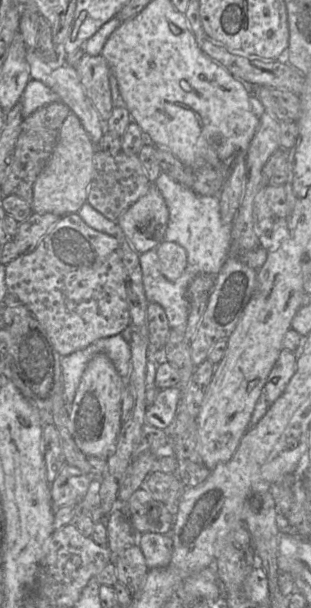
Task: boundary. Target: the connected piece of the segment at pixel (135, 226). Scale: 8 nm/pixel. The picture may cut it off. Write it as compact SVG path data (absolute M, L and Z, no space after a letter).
M152 184L146 194L130 205L116 220L131 246L139 254L157 246L164 240L169 221L167 204Z

